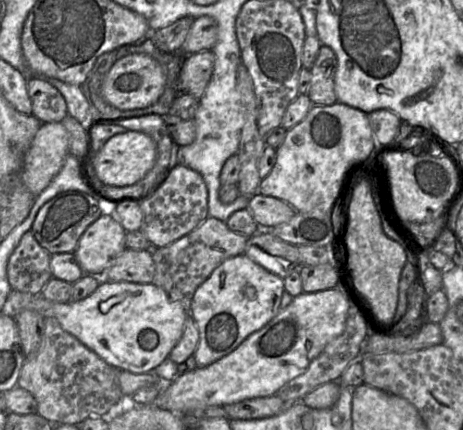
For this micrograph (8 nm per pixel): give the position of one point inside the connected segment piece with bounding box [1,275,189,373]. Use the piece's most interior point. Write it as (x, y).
(132, 326)

